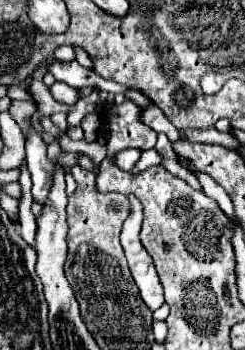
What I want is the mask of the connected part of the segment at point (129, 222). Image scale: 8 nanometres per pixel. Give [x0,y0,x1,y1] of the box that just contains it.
[122,195,164,311]

